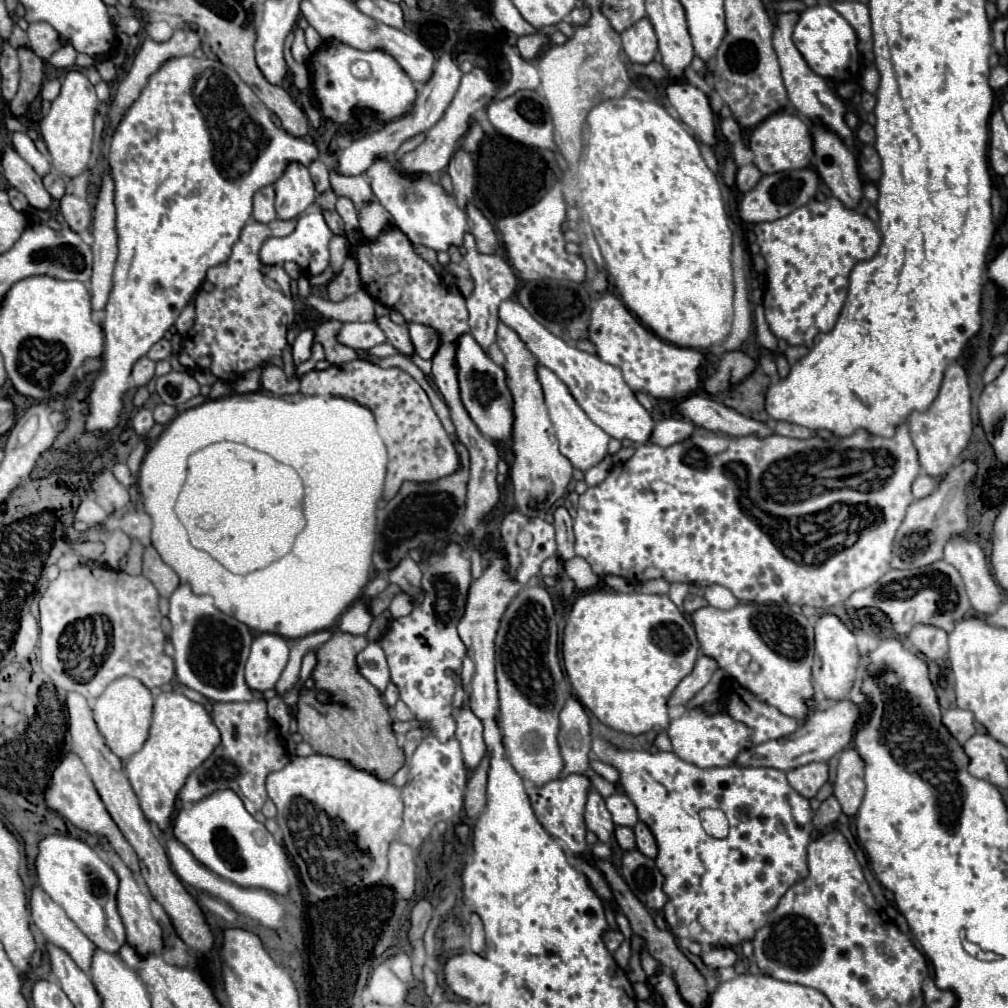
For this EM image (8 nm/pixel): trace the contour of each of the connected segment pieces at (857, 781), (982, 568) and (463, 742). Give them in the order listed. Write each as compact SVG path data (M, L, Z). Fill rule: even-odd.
M845 749L839 757L833 795L837 797L841 809L847 817L853 817L857 813L863 793L865 793L863 763L861 763L861 759L857 759L857 751Z
M953 535L945 543L945 561L961 573L973 609L981 615L991 615L999 607L1003 595L987 569L983 549L963 535Z
M461 707L455 717L457 717L455 719L457 721L455 739L461 745L465 767L469 771L475 771L479 767L481 759L485 757L485 743L483 743L481 721L467 707Z

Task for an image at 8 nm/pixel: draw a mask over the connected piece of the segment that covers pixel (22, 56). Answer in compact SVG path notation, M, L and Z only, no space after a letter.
M23 47L19 49L19 61L21 61L21 83L17 95L11 101L11 113L15 117L21 117L27 111L27 105L39 93L43 81L43 65L45 65L45 61L39 59L31 49Z

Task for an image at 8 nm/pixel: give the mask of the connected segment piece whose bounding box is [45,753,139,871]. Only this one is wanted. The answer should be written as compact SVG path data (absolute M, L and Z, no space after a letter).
M67 753L61 763L57 765L55 773L53 773L53 779L51 779L51 785L49 785L49 791L45 791L45 801L47 805L61 813L65 819L69 819L75 827L83 829L83 831L89 831L89 833L97 833L97 835L103 835L109 839L111 847L117 851L117 855L123 859L123 863L131 869L131 871L139 871L139 859L133 851L133 847L129 845L129 841L125 839L125 835L119 831L119 827L113 823L113 819L109 817L101 797L97 795L87 771L85 771L85 765L73 755L73 753Z

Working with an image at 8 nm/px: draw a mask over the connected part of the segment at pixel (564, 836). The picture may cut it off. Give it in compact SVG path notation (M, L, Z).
M567 775L565 779L553 779L541 787L537 785L527 785L527 795L531 799L531 807L535 811L535 817L541 821L541 793L551 795L551 837L561 841L573 855L583 855L587 851L587 841L585 841L585 803L587 803L587 791L591 789L589 779L583 775Z

